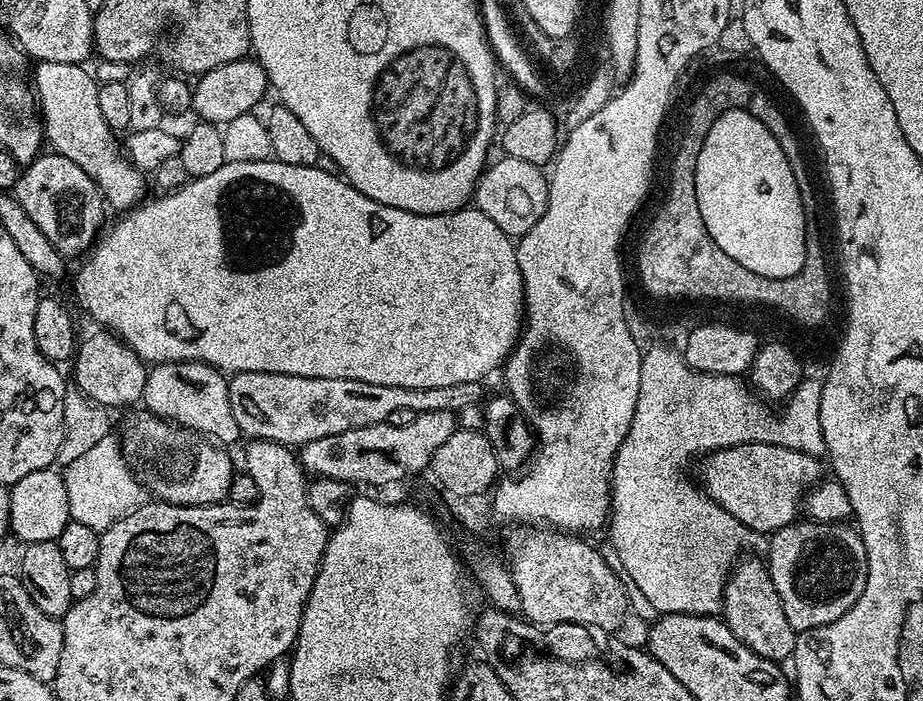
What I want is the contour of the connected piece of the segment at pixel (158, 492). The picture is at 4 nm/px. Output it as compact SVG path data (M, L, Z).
M147 410L132 420L132 428L124 432L122 451L128 457L139 481L149 493L152 492L157 501L165 504L218 504L227 497L228 487L234 475L232 460L227 456L221 445L203 437L199 432L192 432L189 428L182 428L170 420L154 416Z

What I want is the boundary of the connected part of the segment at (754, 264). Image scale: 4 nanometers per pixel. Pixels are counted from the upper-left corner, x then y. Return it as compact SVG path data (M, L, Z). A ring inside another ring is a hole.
M731 108L718 117L710 126L710 130L702 142L702 150L698 154L696 163L698 210L702 210L702 222L706 222L706 230L710 234L710 238L714 238L718 250L726 250L726 254L730 254L730 258L734 258L734 262L738 262L738 266L746 266L746 270L767 280L788 280L792 276L797 276L804 269L804 263L808 261L810 247L808 220L804 217L804 200L800 197L800 184L796 181L796 176L798 176L797 169L792 168L790 162L786 162L786 154L782 150L782 146L778 146L778 138L774 138L774 134L770 134L766 125L757 116L747 112L745 108Z

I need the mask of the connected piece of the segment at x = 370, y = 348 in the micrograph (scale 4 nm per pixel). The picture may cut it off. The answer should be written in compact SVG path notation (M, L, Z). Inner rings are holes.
M278 159L263 160L262 162L226 162L214 174L197 176L189 179L188 185L178 188L175 192L157 195L157 200L145 199L135 208L125 211L124 216L112 229L109 227L96 240L94 247L87 253L84 265L76 272L76 300L97 320L97 325L103 326L107 331L124 340L140 356L140 359L149 365L173 364L183 360L197 360L203 364L209 364L219 368L225 374L237 372L269 372L270 374L290 374L298 378L350 378L358 382L374 382L378 386L406 386L407 388L429 388L430 386L458 386L458 382L483 381L492 371L499 369L507 360L509 354L516 347L516 341L520 338L520 330L524 319L524 283L522 274L518 270L516 261L516 244L513 237L508 236L491 218L486 218L482 210L475 206L465 206L447 212L446 214L414 214L406 210L398 210L394 206L382 206L366 194L354 190L347 180L341 178L335 171L327 172L324 166L296 166L287 165Z

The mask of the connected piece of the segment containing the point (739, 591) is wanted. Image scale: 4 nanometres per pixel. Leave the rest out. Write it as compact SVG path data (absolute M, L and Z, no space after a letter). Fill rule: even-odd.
M741 559L733 567L724 587L722 619L742 643L762 658L784 662L791 657L796 645L797 632L786 622L786 610L782 610L782 598L774 590L774 582L763 559Z

